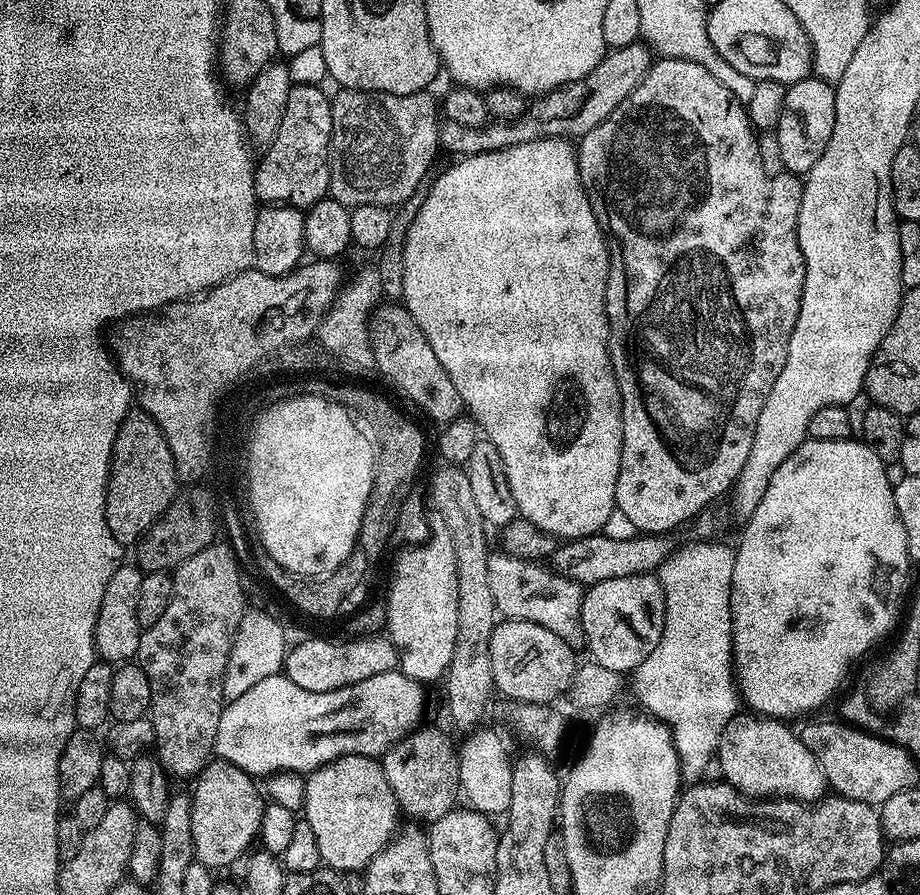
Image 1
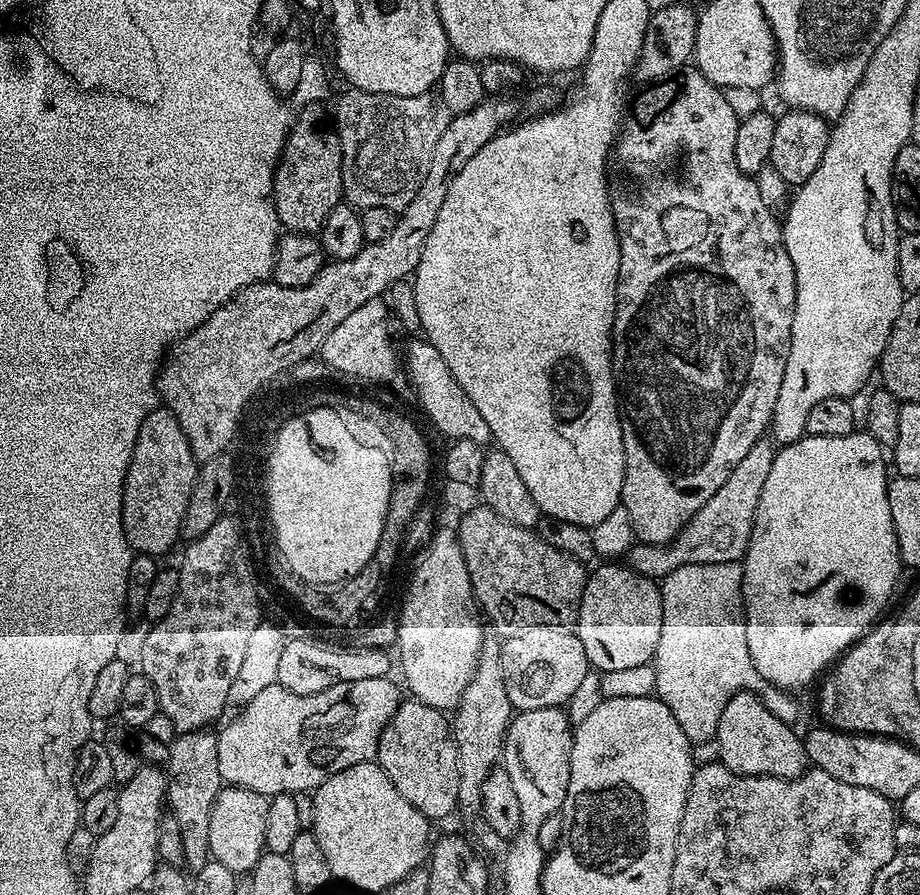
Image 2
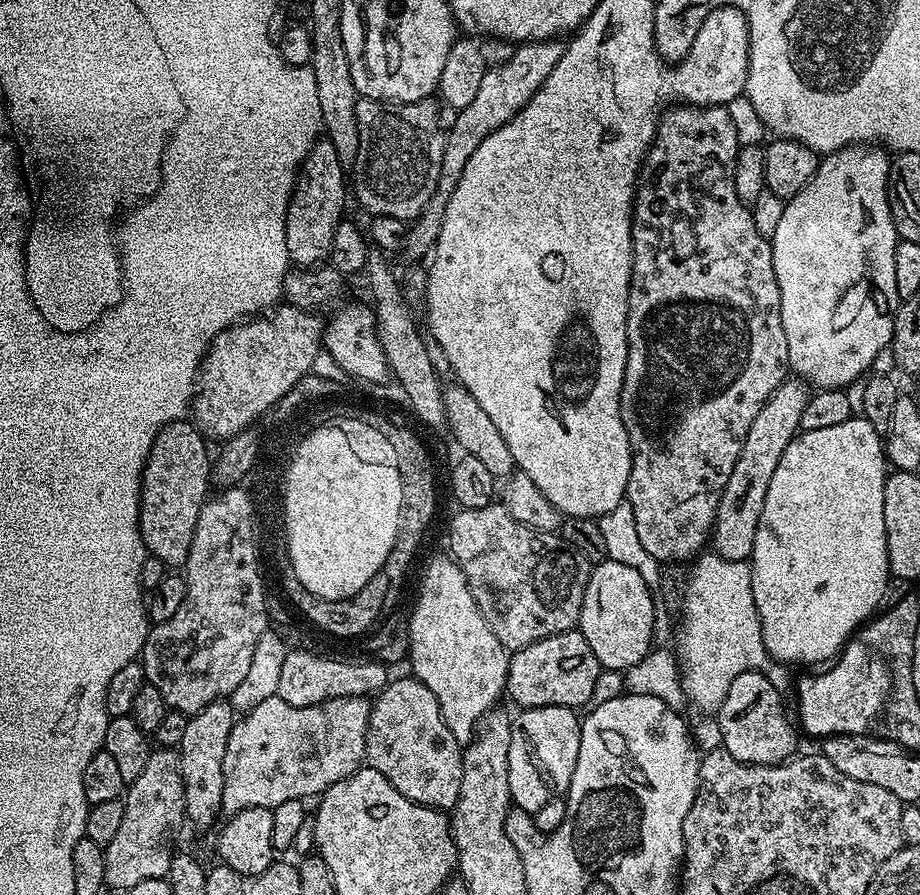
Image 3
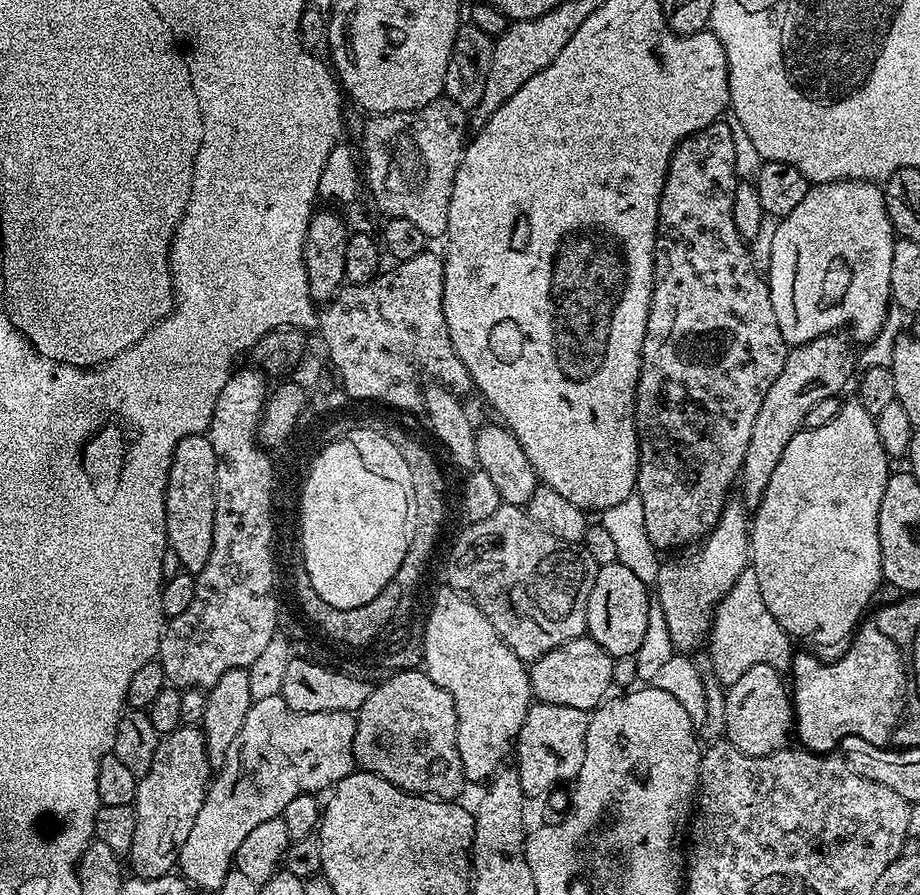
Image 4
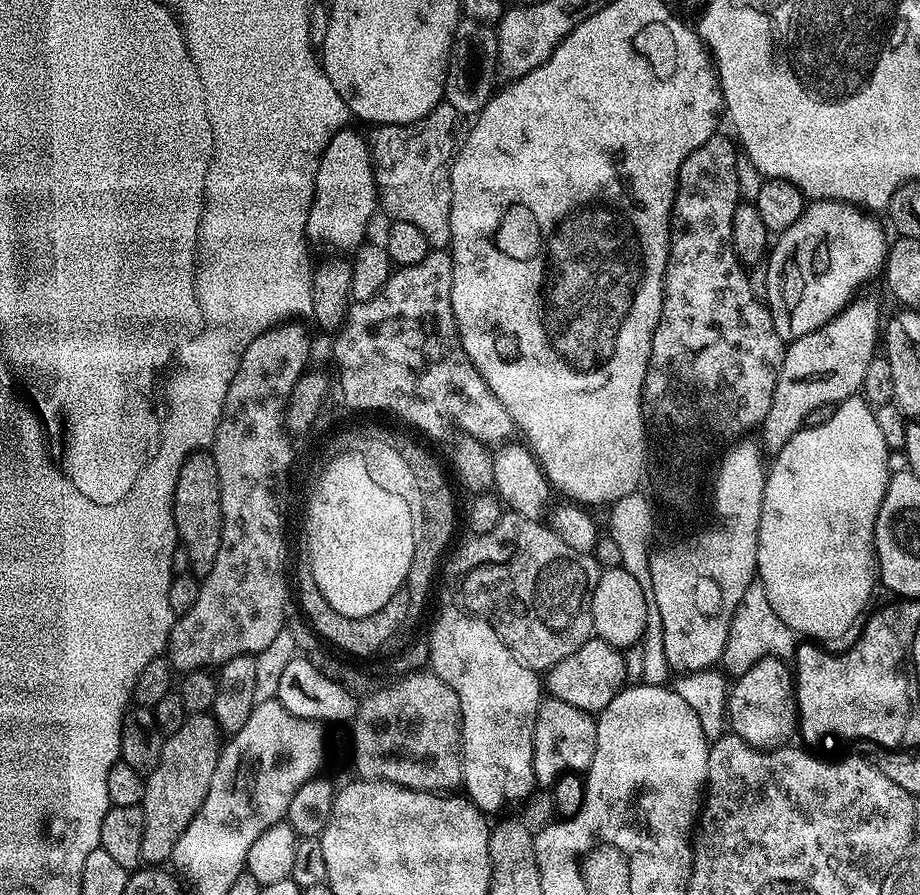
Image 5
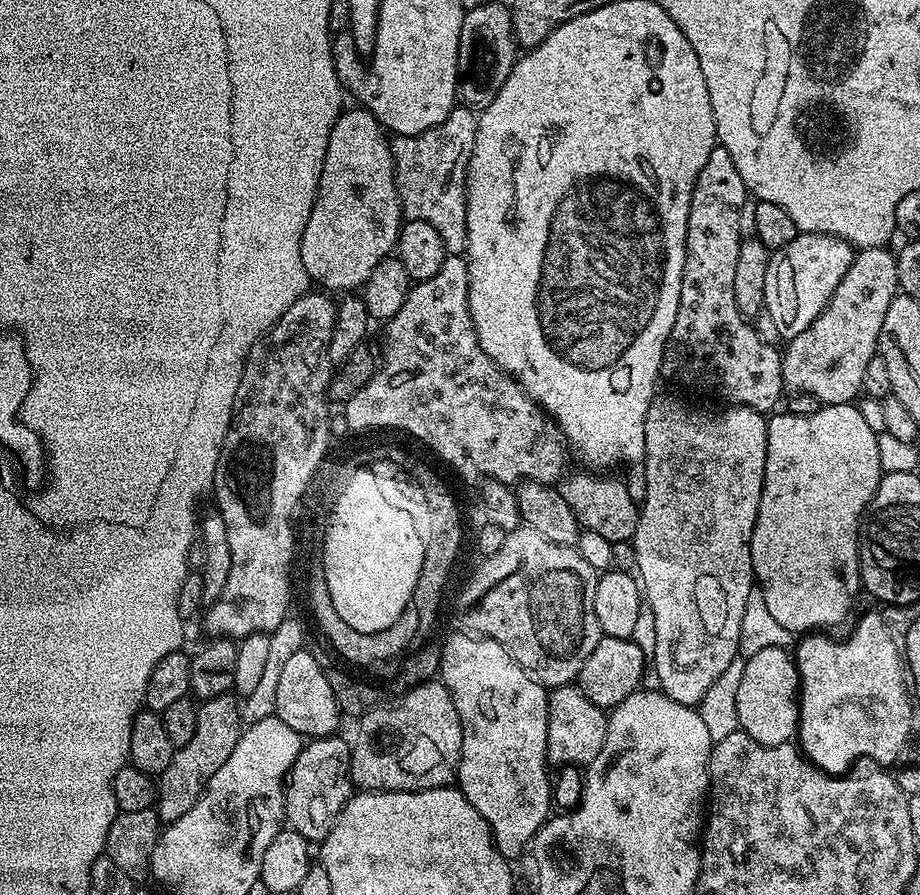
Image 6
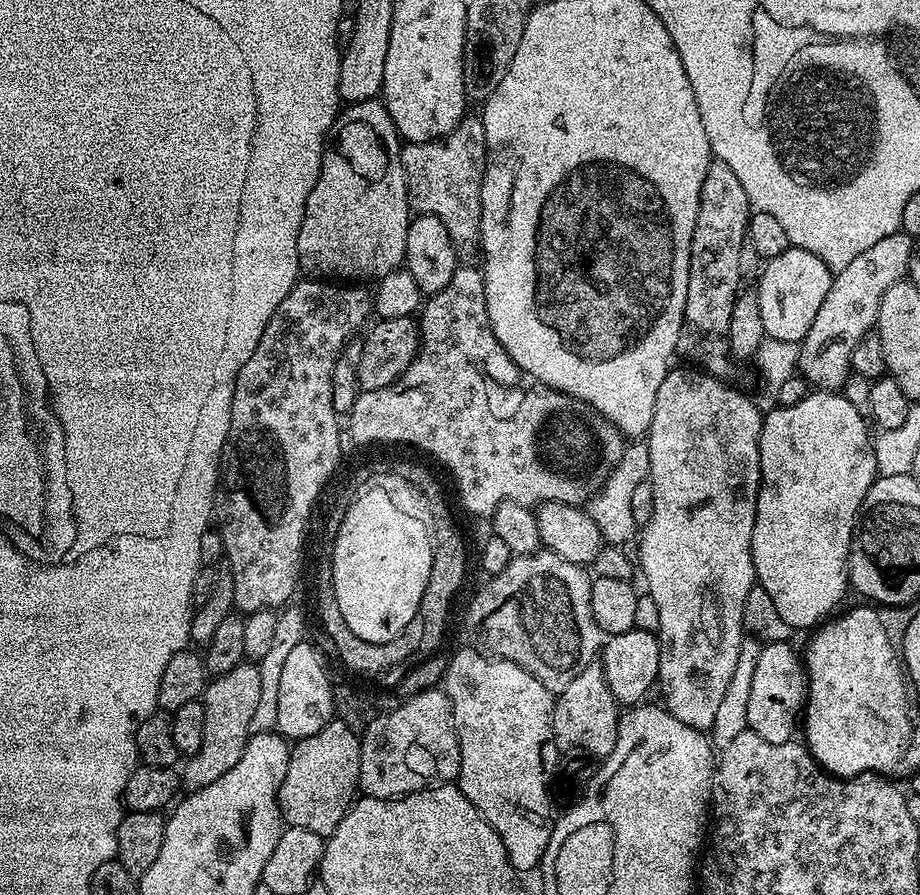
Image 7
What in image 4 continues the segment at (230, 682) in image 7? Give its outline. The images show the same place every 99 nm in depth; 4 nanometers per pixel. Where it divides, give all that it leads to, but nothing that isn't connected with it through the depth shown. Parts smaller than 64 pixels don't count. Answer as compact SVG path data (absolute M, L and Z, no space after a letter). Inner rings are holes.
M181 726L167 733L161 739L158 750L154 750L154 762L150 762L150 770L139 777L136 786L134 807L133 842L129 846L126 860L132 863L133 873L142 878L158 878L169 875L177 867L180 847L190 834L190 826L194 826L194 818L198 818L198 810L202 810L204 796L208 793L210 783L210 765L206 754L203 731L196 726Z

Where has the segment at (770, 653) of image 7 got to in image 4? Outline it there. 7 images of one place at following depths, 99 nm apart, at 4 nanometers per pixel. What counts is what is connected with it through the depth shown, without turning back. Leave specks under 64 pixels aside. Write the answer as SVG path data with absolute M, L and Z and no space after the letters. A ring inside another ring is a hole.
M765 664L750 666L738 682L727 685L724 696L724 732L729 744L734 745L738 750L742 750L751 756L772 756L776 752L781 752L783 748L789 747L791 737L794 732L794 705L789 689L786 687L785 677L778 670L774 670Z

